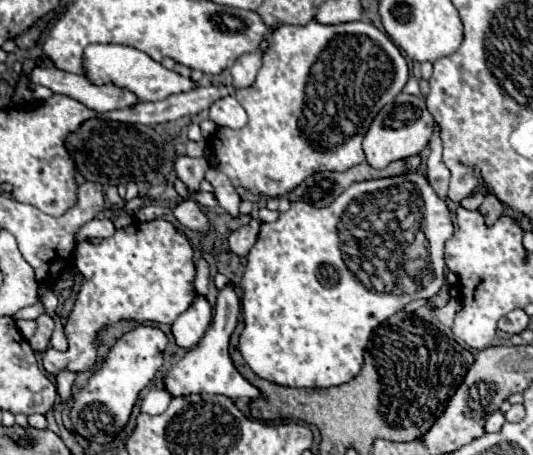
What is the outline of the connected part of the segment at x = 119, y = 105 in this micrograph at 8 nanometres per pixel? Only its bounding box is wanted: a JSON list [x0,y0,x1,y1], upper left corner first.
[29,67,139,113]

